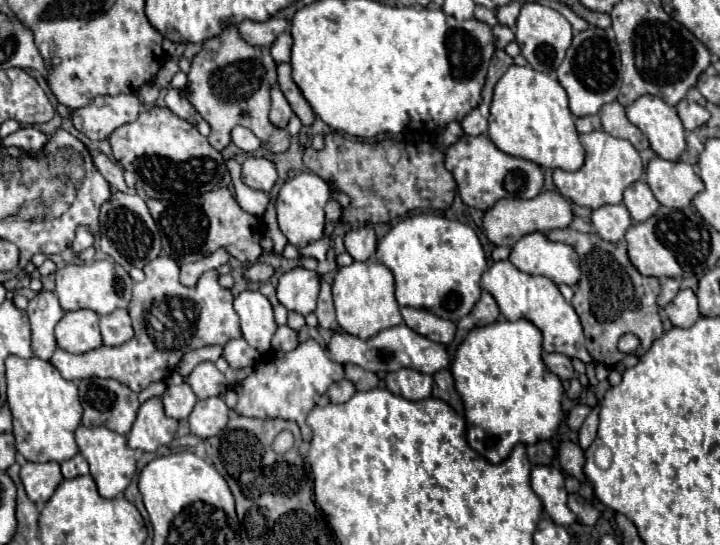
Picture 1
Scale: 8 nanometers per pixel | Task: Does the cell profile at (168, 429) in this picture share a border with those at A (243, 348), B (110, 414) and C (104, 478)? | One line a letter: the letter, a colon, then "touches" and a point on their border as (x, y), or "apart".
A: apart
B: touches (134, 420)
C: touches (129, 445)

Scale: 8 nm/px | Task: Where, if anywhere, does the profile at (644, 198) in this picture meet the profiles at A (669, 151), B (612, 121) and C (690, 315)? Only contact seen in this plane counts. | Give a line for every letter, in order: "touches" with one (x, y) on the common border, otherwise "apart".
A: apart
B: apart
C: apart

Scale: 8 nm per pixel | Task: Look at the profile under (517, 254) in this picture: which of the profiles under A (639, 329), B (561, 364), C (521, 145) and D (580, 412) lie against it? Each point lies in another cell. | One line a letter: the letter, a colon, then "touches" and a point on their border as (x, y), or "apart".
A: touches (575, 252)
B: apart
C: apart
D: apart

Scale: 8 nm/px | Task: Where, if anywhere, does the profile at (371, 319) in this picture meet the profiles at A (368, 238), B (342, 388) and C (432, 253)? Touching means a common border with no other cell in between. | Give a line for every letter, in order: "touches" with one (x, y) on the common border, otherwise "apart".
A: touches (364, 260)
B: apart
C: touches (393, 279)

